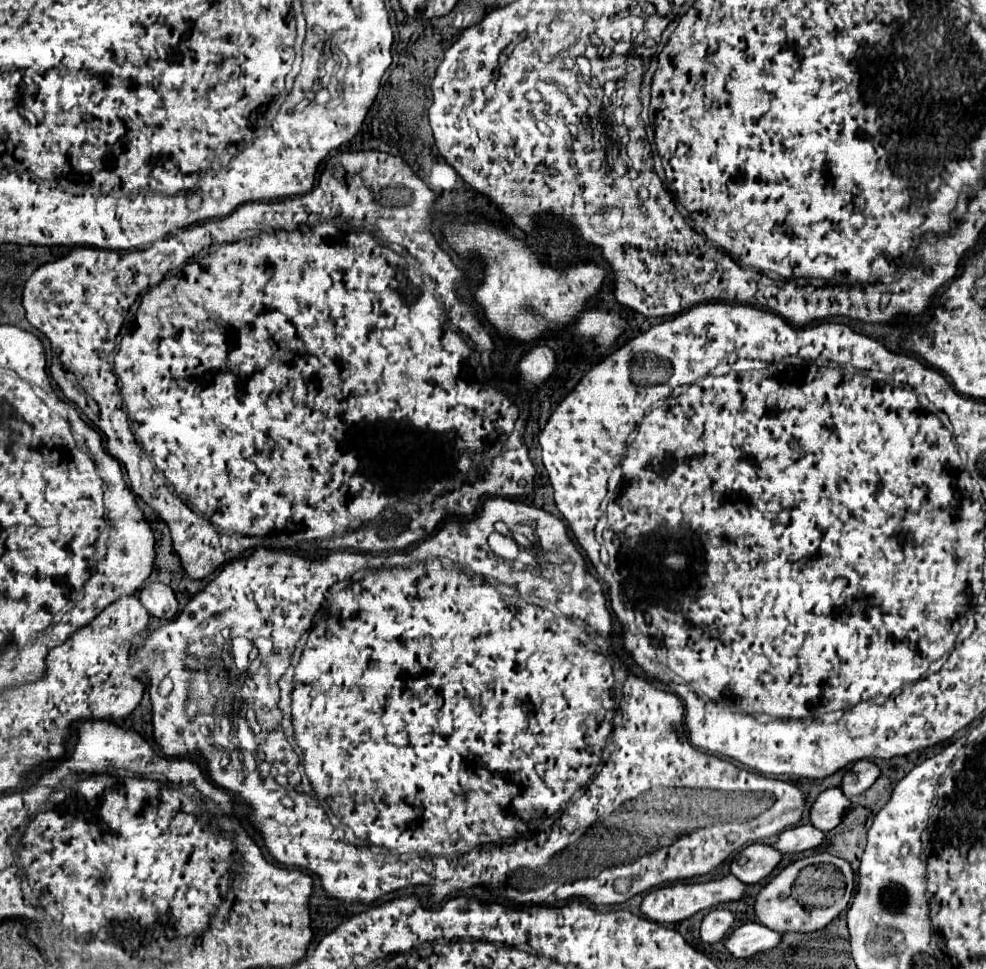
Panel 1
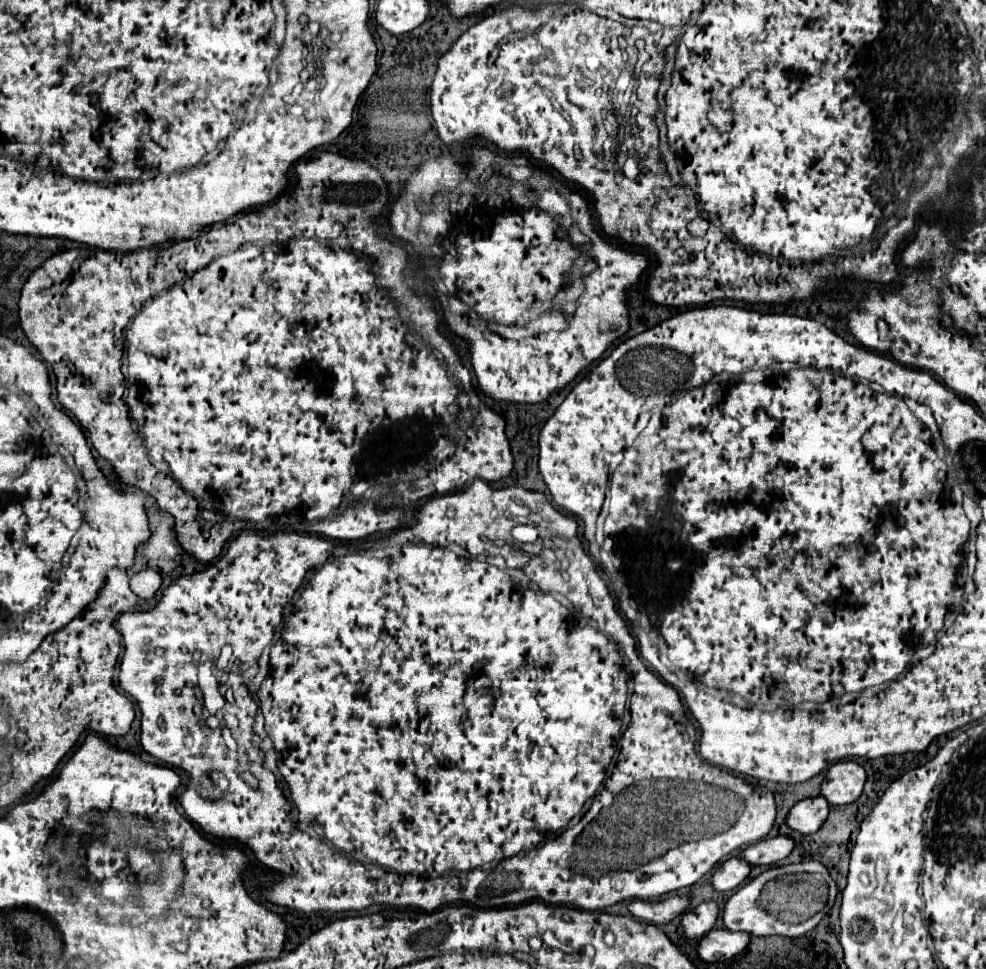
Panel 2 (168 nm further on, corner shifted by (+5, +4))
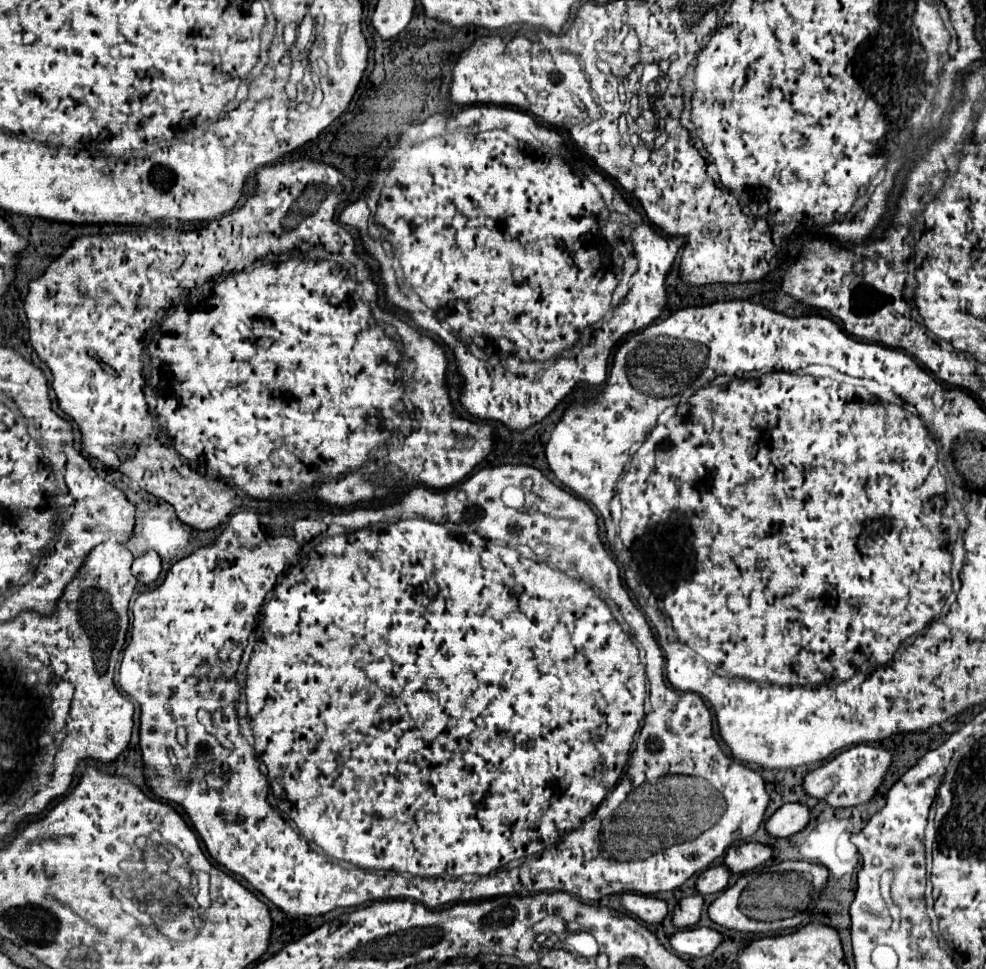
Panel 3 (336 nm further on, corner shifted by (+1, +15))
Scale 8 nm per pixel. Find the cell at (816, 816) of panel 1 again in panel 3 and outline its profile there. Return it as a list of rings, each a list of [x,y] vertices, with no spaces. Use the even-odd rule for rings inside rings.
[[[784,804],[766,822],[766,834],[772,838],[788,838],[808,824],[808,808],[802,804]]]

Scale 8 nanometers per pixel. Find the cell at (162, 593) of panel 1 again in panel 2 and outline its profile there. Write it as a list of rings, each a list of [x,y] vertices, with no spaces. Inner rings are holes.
[[[142,569],[140,573],[136,573],[130,579],[130,589],[140,597],[140,599],[152,599],[154,593],[160,589],[162,585],[162,577],[158,571],[154,569]]]

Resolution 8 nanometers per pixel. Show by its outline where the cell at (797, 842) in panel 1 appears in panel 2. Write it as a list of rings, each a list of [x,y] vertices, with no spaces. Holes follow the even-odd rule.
[[[776,835],[748,845],[740,855],[752,865],[774,865],[788,857],[794,849],[794,839],[788,835]]]

